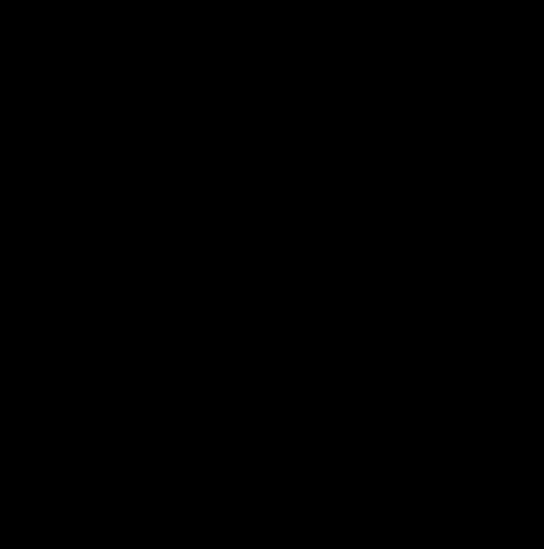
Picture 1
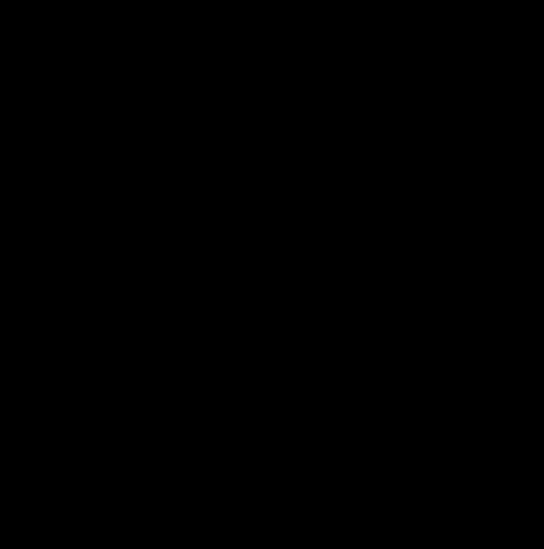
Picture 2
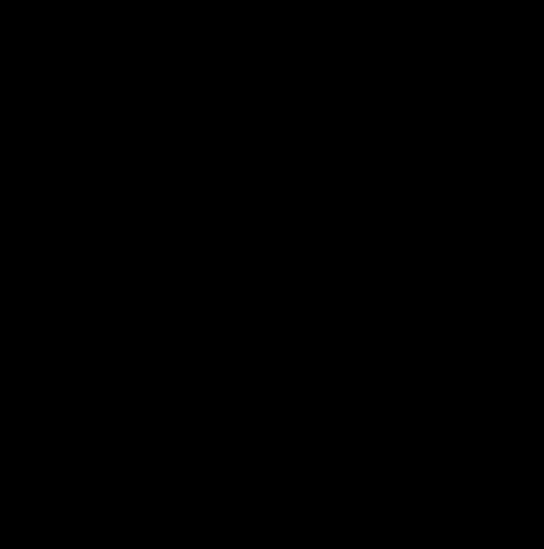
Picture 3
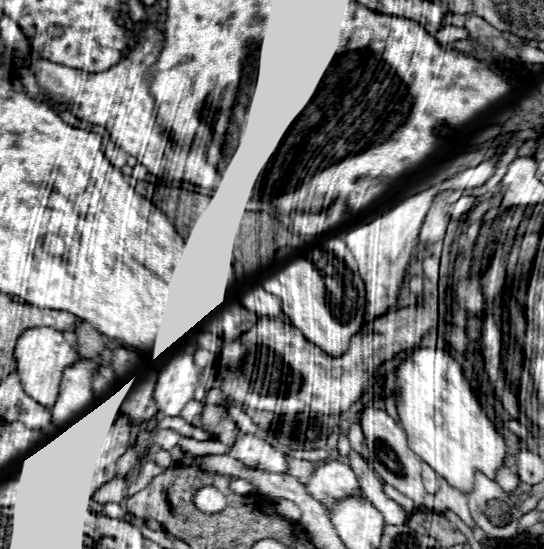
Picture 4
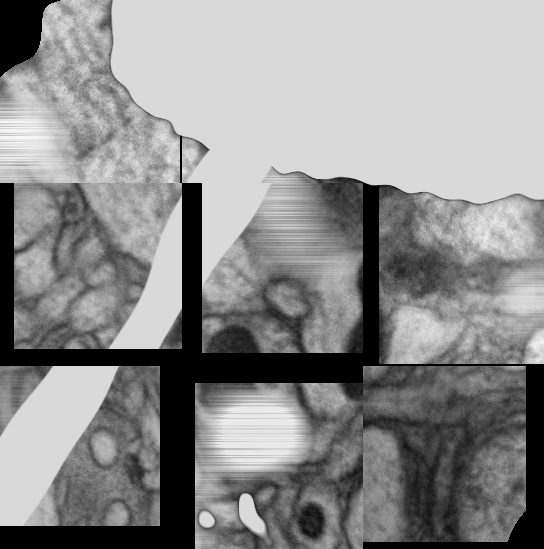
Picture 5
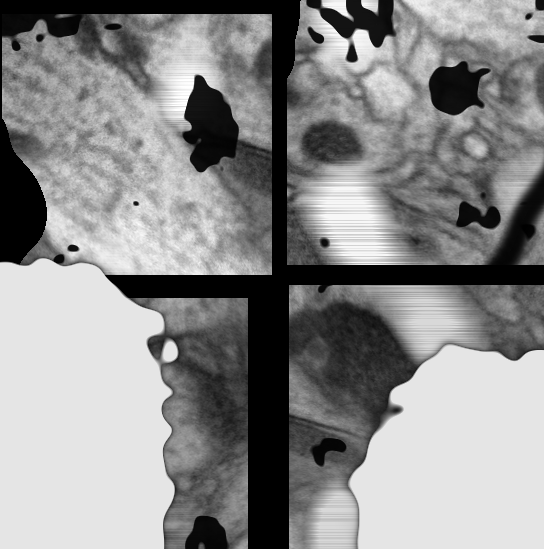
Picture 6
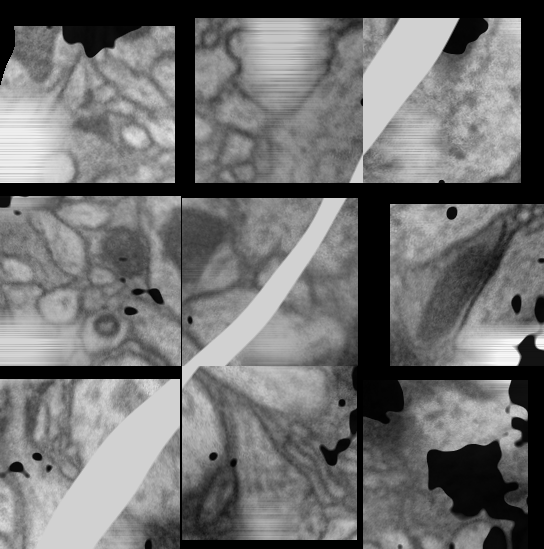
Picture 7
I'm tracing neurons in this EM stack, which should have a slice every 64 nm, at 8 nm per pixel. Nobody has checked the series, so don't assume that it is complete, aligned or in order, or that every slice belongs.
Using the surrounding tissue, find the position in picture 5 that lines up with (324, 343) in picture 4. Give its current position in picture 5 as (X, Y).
(312, 394)

